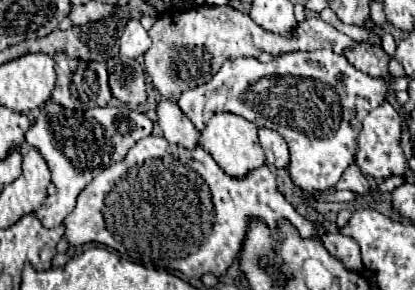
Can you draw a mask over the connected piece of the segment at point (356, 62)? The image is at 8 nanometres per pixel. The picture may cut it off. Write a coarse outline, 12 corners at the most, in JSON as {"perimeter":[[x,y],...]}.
{"perimeter":[[359,43],[345,57],[369,77],[389,77],[389,57]]}

